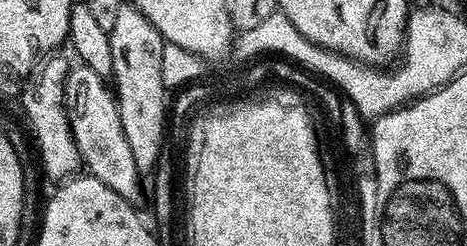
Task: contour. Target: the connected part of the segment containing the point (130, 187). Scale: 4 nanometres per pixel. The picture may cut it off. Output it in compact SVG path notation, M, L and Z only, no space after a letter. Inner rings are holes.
M72 65L65 80L63 107L67 109L67 120L77 144L80 163L85 170L87 166L86 173L113 188L113 192L117 192L117 196L121 196L126 202L138 203L141 175L133 164L133 152L130 151L129 140L125 140L125 132L121 128L119 103L115 100L112 87L88 66Z

